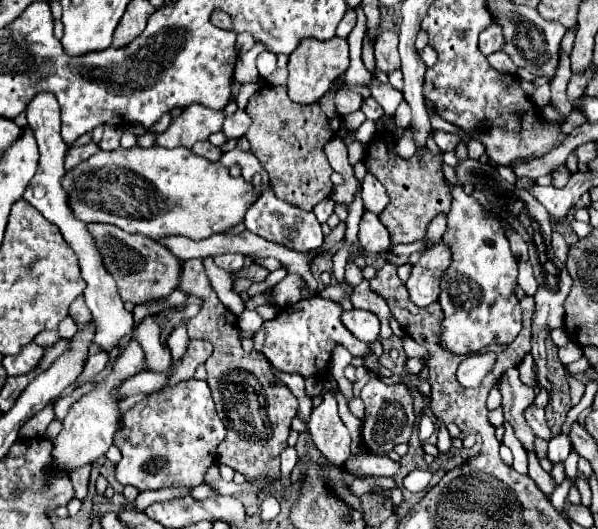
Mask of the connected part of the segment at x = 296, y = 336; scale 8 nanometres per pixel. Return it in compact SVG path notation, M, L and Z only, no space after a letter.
M321 296L299 300L297 304L291 304L283 308L273 320L265 322L265 344L263 352L271 366L279 372L299 372L301 376L315 376L321 378L329 370L329 360L335 344L343 344L353 356L363 356L369 352L369 346L361 340L357 340L345 324L341 324L341 312L343 306L337 302L323 300Z

